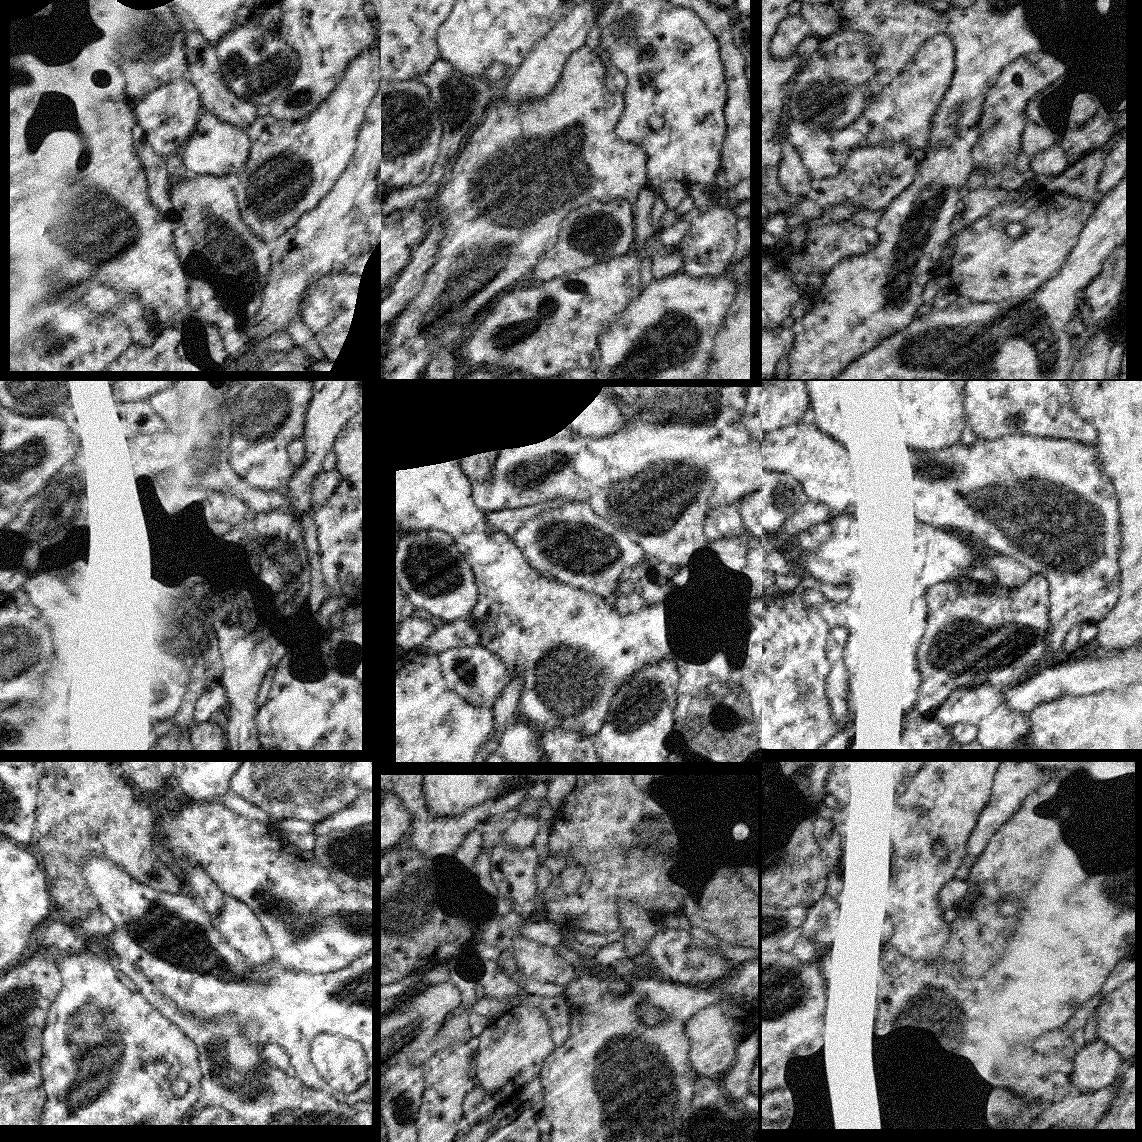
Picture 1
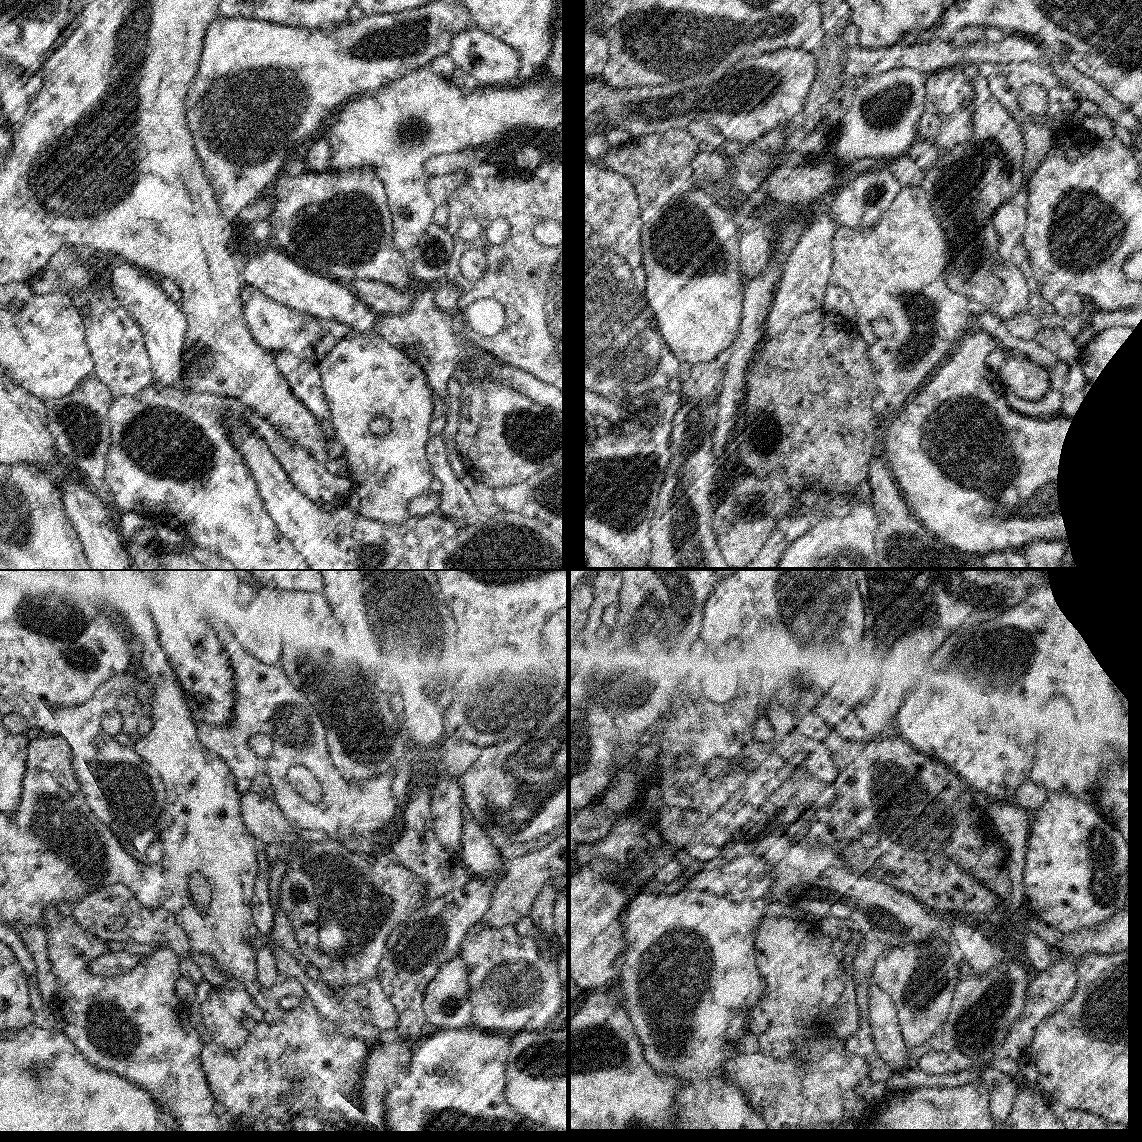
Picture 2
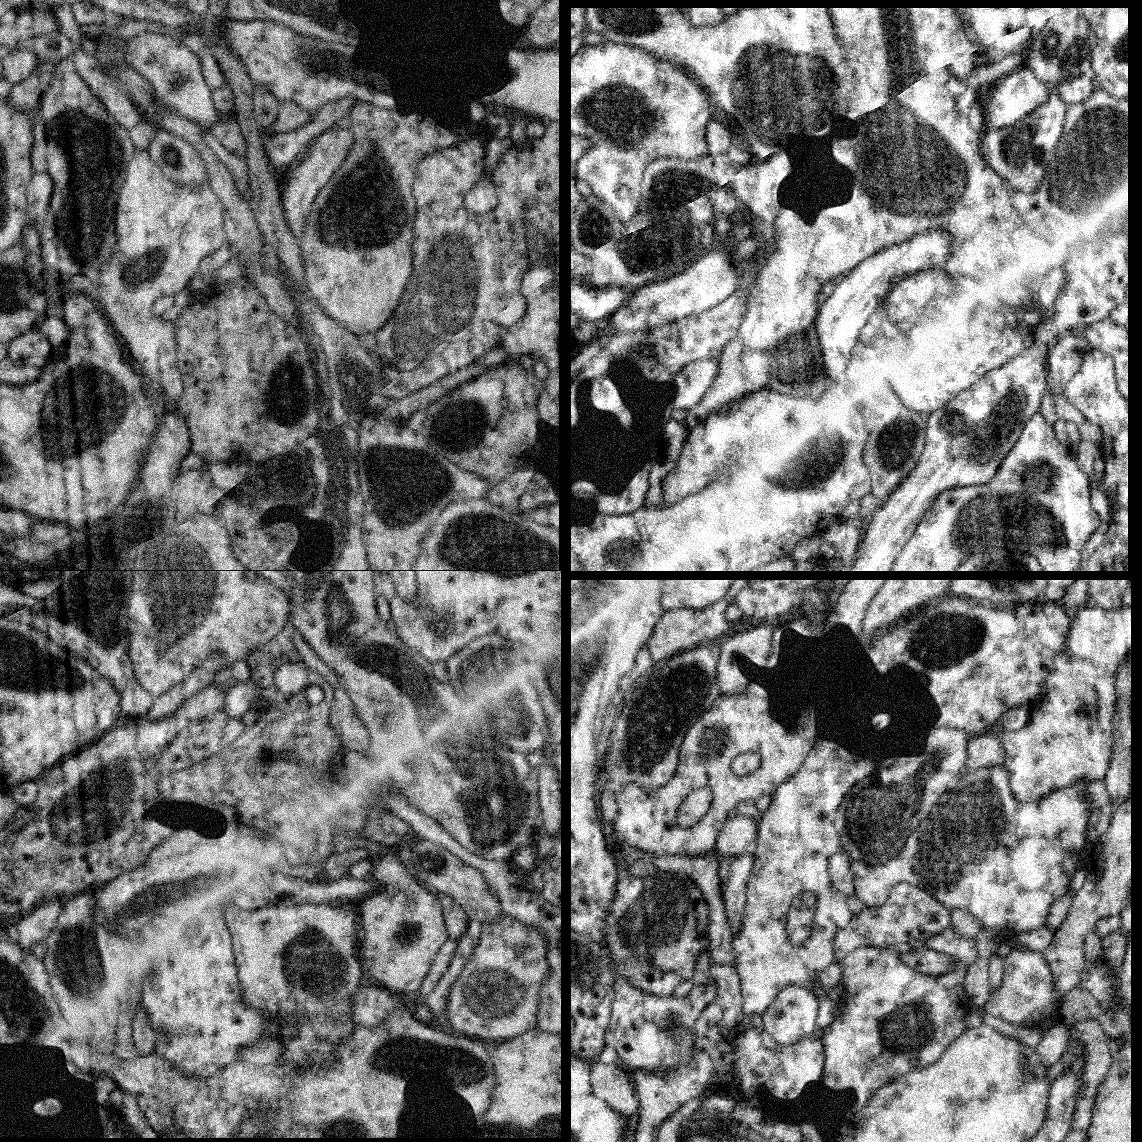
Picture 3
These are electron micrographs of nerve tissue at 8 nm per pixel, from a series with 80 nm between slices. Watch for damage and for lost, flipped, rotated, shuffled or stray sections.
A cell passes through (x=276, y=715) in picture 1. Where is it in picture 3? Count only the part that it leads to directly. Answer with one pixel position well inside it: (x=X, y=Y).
(x=754, y=1071)

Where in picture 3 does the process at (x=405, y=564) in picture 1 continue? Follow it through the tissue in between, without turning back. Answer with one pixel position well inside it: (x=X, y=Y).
(x=172, y=70)

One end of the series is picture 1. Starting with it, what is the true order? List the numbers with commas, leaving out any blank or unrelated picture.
1, 2, 3

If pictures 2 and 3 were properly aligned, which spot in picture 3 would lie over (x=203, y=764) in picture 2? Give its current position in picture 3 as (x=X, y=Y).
(x=796, y=785)

